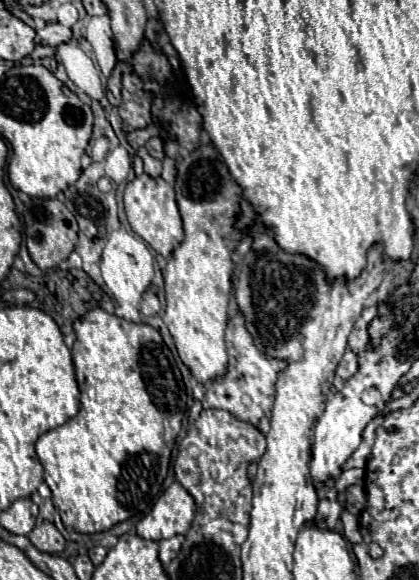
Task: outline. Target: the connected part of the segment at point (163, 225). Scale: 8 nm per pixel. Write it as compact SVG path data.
M139 175L125 187L125 213L131 229L141 235L157 253L169 257L171 251L183 241L183 225L179 217L179 209L175 203L173 185L163 181L163 177Z

